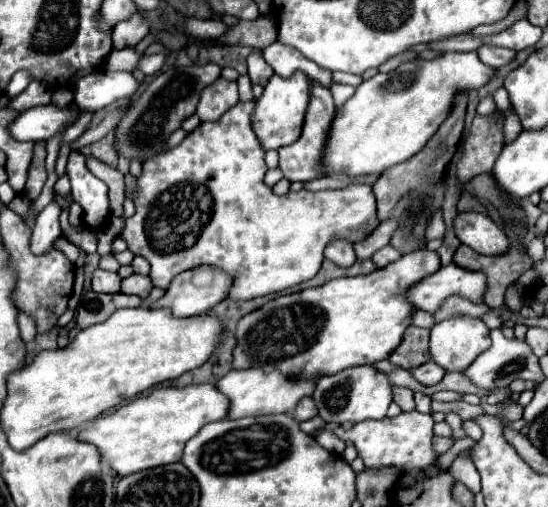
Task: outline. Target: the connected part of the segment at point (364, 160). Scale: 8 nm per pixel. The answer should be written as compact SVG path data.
M444 53L434 59L416 59L410 63L400 65L392 73L376 73L372 79L362 81L356 93L346 101L346 105L336 113L332 123L332 131L324 151L324 173L348 173L348 175L368 175L368 173L382 173L384 169L406 161L408 157L416 155L426 143L432 133L440 127L440 121L448 117L448 109L452 109L452 101L456 93L470 93L490 83L494 77L494 69L484 65L478 53Z

